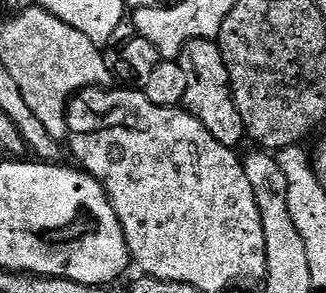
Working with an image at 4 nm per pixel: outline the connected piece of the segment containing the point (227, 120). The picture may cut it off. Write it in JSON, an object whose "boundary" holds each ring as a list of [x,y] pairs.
{"boundary":[[[196,38],[183,48],[179,59],[183,73],[187,76],[187,92],[183,103],[188,110],[219,144],[230,148],[240,147],[241,141],[246,141],[243,116],[239,116],[239,108],[235,108],[233,93],[229,87],[229,73],[227,64],[223,64],[223,52],[218,48],[216,41],[211,38]]]}

